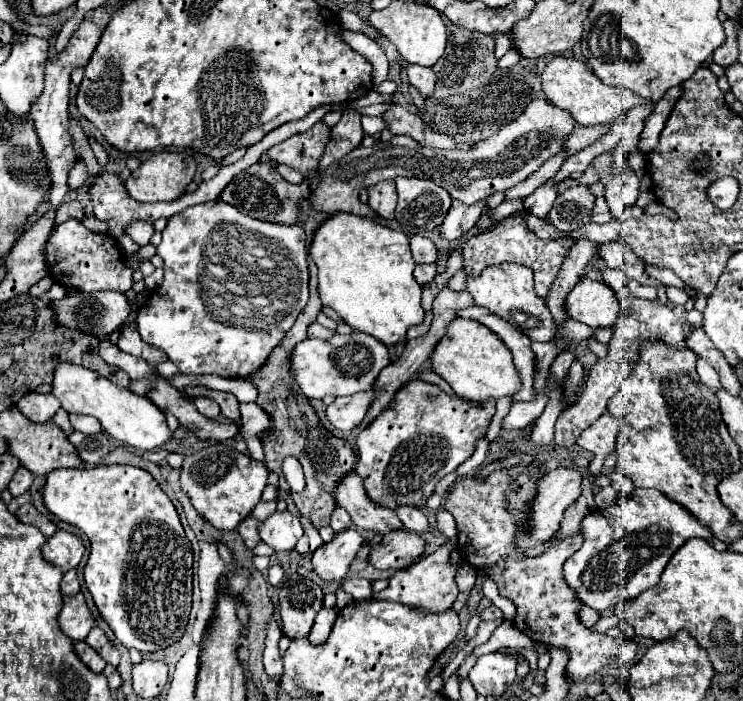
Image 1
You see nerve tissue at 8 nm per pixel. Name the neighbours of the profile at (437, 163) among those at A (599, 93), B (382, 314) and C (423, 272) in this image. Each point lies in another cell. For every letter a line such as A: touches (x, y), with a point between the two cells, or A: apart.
A: touches (560, 108)
B: touches (355, 214)
C: apart

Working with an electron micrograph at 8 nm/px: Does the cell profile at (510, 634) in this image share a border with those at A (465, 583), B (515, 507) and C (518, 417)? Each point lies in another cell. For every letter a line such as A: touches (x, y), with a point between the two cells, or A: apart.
A: apart
B: touches (522, 631)
C: apart

